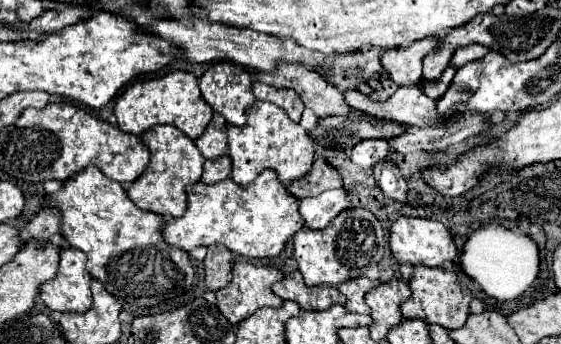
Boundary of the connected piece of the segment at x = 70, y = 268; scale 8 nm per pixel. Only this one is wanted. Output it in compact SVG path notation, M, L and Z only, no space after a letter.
M62 245L60 265L54 279L40 285L40 299L50 311L86 311L92 305L92 275L86 269L86 257L80 249Z

